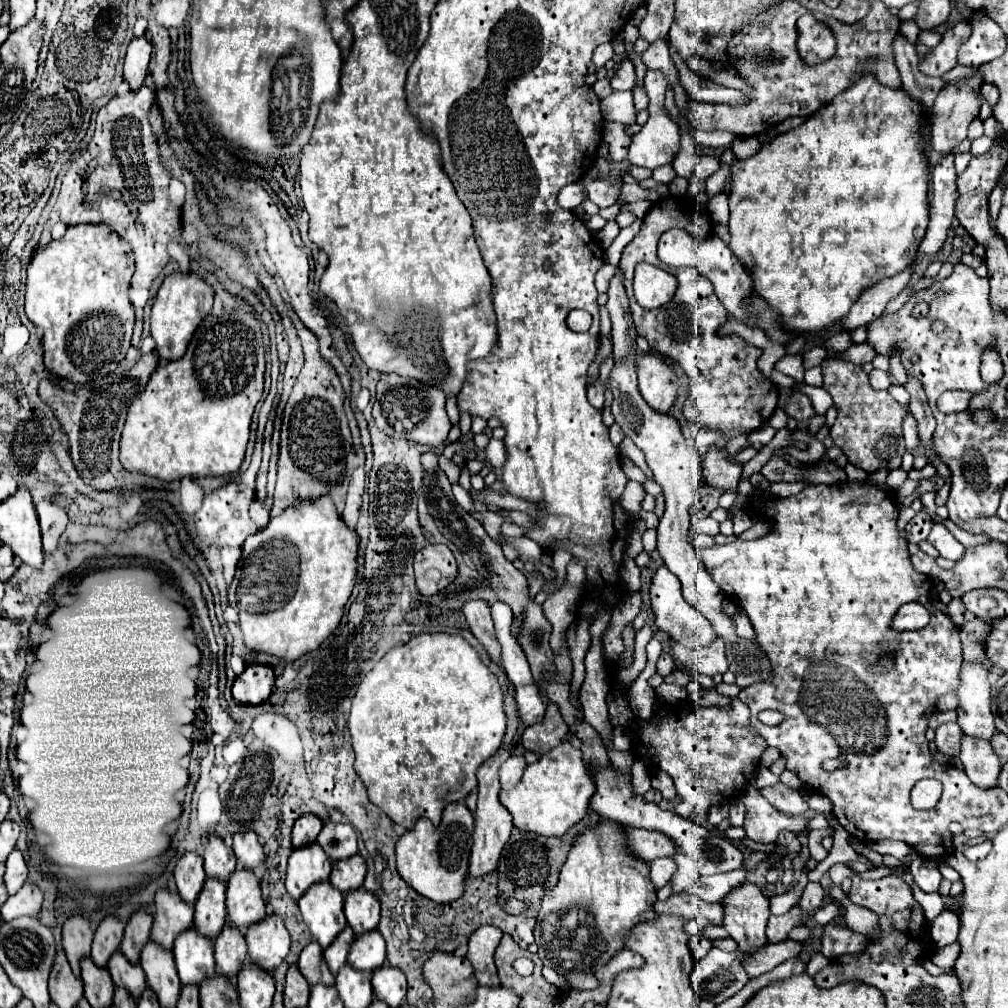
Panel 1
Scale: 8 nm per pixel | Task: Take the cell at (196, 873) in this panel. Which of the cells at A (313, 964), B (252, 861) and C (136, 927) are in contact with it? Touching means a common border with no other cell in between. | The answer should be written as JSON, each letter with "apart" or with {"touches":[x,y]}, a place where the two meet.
{"A":"apart","B":"apart","C":"apart"}

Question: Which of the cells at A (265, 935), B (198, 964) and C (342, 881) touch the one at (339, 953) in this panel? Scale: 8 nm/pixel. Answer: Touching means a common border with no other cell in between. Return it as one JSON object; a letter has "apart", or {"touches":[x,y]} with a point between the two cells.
{"A":"apart","B":"apart","C":"apart"}

